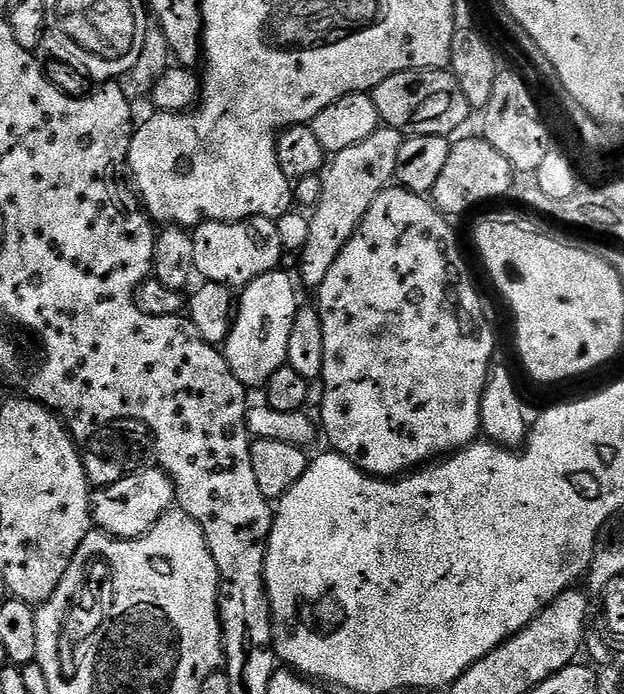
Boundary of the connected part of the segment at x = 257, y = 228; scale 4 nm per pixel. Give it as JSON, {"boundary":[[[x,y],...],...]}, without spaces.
{"boundary":[[[253,216],[250,223],[231,220],[205,220],[196,225],[192,232],[194,244],[194,269],[204,275],[210,284],[227,284],[233,290],[243,289],[244,285],[254,282],[267,272],[281,267],[280,256],[285,255],[282,238],[271,220]]]}

